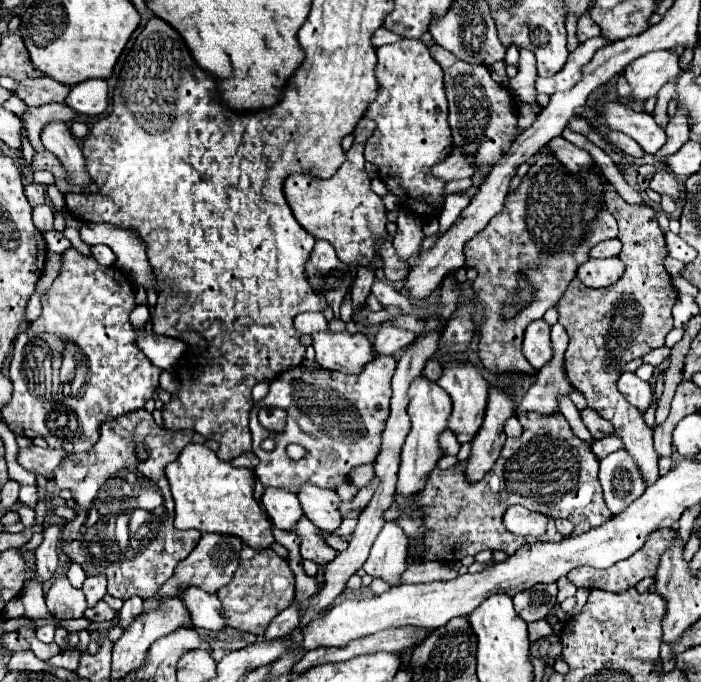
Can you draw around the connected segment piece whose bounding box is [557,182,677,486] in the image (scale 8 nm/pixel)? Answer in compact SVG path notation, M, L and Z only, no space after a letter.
M611 182L603 184L603 204L619 222L619 240L623 244L619 258L625 264L623 276L609 288L587 288L577 278L569 284L567 292L557 302L559 322L569 334L569 346L565 352L565 374L575 390L587 398L587 406L595 408L615 428L615 434L623 440L625 450L631 454L645 486L657 482L657 452L653 450L653 430L645 424L639 408L629 404L617 390L615 382L621 374L621 366L633 358L641 358L653 348L665 344L667 332L673 328L671 308L677 300L677 292L671 284L663 262L667 256L665 238L657 224L657 208L649 204L625 202Z

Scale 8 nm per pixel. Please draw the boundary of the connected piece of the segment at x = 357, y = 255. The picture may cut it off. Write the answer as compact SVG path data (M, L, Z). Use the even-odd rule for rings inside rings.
M361 118L357 128L353 130L355 144L345 152L345 162L337 168L335 176L327 180L319 180L309 172L293 172L285 184L283 192L293 210L295 220L317 240L327 240L335 248L339 260L349 266L369 264L375 256L373 242L375 236L385 234L387 224L387 210L385 204L375 192L371 190L371 180L365 172L365 158L363 148L365 140L371 136L375 128L373 120Z

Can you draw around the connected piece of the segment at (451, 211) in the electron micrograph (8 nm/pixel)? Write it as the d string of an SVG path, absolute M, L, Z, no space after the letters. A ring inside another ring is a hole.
M449 194L445 198L445 206L443 206L443 212L439 216L439 236L441 232L445 232L445 228L451 228L455 224L455 220L461 216L461 212L467 208L469 204L469 198L465 196L459 196L459 194Z

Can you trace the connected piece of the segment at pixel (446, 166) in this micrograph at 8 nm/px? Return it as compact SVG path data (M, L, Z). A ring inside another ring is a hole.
M453 150L445 162L439 162L431 168L431 174L443 182L451 182L451 180L461 180L461 178L469 178L473 176L473 160L471 158L463 158L459 156L457 150Z

